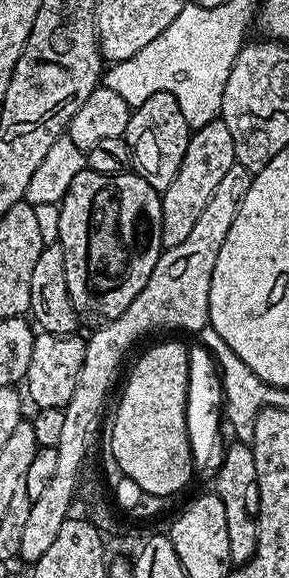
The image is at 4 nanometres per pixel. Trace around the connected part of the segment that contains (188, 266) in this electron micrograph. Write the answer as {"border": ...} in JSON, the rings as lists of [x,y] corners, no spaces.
{"border":[[[238,166],[231,168],[225,178],[221,178],[221,186],[213,194],[209,206],[201,214],[197,226],[181,242],[181,246],[173,246],[159,255],[157,266],[153,266],[153,274],[149,274],[149,282],[129,302],[129,310],[116,320],[100,323],[99,329],[92,336],[86,337],[85,366],[81,366],[81,374],[77,378],[77,390],[73,390],[73,398],[63,408],[65,423],[61,429],[61,442],[57,450],[57,474],[53,474],[47,489],[31,502],[29,518],[25,518],[25,530],[21,534],[21,546],[18,559],[34,562],[49,550],[49,545],[57,539],[61,531],[61,522],[69,518],[67,512],[73,508],[76,499],[75,487],[79,481],[79,473],[88,463],[87,451],[95,444],[99,436],[99,423],[103,420],[103,407],[107,404],[107,395],[115,384],[115,375],[123,364],[123,355],[142,338],[146,332],[154,328],[184,328],[187,332],[202,333],[209,321],[209,286],[215,278],[217,258],[223,255],[223,243],[229,239],[233,218],[239,214],[239,203],[247,195],[247,187],[253,182],[248,169]]]}

